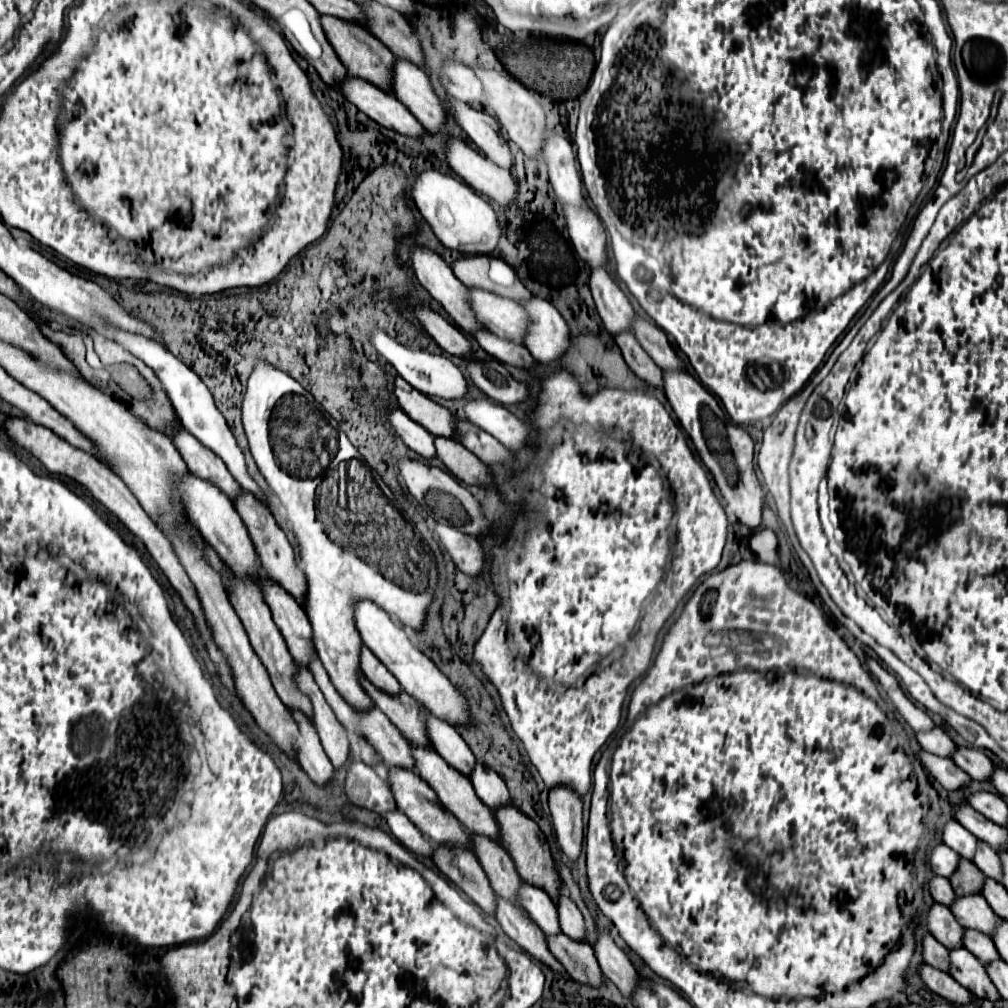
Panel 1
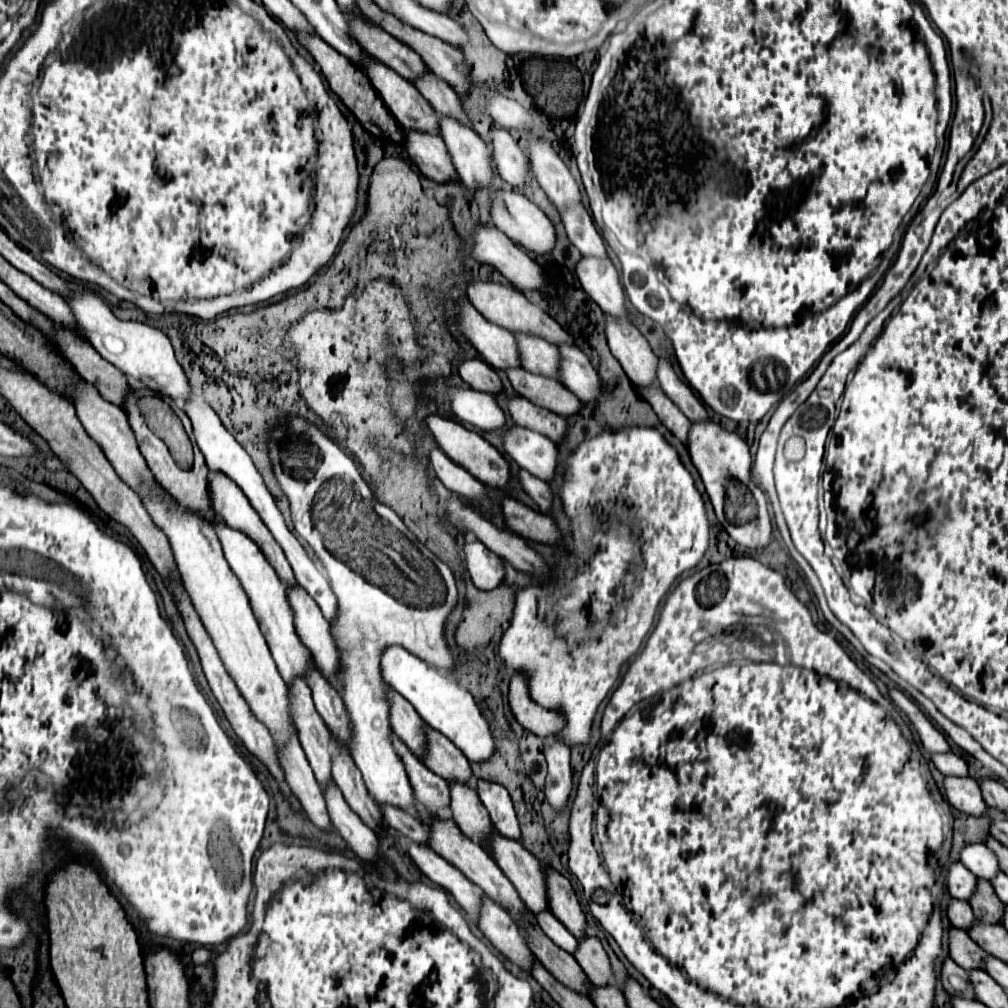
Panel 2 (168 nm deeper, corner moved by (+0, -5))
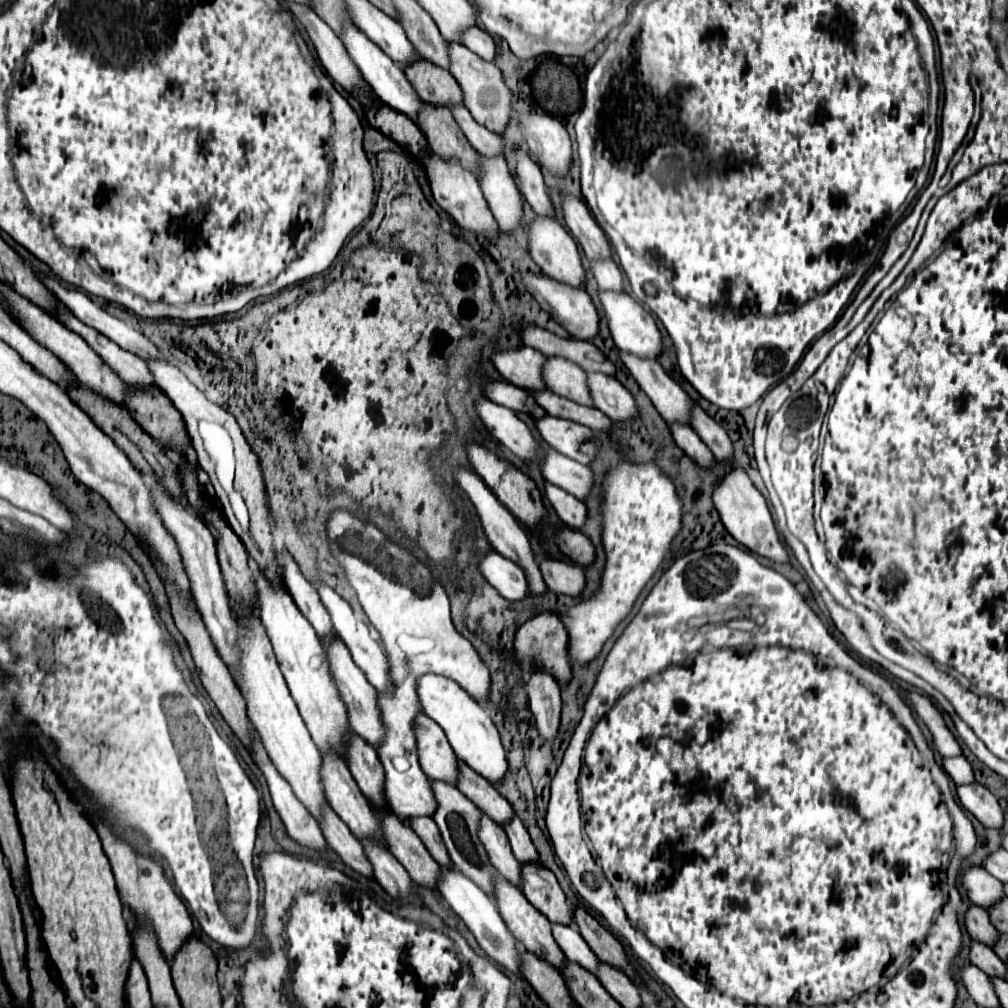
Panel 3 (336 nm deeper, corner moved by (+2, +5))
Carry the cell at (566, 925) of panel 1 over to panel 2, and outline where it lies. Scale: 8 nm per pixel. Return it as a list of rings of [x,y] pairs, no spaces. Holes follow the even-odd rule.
[[[587,936],[579,942],[579,950],[575,952],[575,960],[587,974],[589,982],[595,986],[609,986],[613,984],[613,970],[609,958],[595,936]]]

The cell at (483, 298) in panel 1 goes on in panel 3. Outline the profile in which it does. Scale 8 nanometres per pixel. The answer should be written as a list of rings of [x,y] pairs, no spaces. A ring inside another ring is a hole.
[[[545,356],[543,382],[559,396],[567,396],[577,404],[593,406],[585,372],[571,360],[563,360],[561,356]]]

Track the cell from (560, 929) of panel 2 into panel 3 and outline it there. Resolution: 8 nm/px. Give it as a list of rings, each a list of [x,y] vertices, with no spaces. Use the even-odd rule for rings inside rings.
[[[553,924],[553,938],[559,944],[559,948],[563,950],[563,954],[567,956],[567,960],[573,960],[581,964],[583,968],[587,968],[589,972],[595,972],[599,960],[591,952],[587,942],[581,938],[577,928],[571,928],[565,924]]]

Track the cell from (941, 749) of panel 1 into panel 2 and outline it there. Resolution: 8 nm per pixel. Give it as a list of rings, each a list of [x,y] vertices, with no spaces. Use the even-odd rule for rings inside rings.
[[[933,754],[933,762],[935,768],[943,774],[943,776],[959,776],[965,778],[967,776],[967,764],[963,758],[955,756],[955,754]]]

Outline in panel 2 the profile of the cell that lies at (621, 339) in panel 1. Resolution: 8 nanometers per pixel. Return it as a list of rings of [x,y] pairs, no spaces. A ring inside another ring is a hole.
[[[647,388],[647,392],[639,390],[639,394],[653,406],[653,410],[655,410],[655,414],[659,416],[661,424],[663,424],[675,438],[679,438],[679,440],[687,446],[691,422],[681,414],[681,410],[677,410],[677,406],[673,406],[673,402],[665,396],[665,392],[661,392],[661,388]]]

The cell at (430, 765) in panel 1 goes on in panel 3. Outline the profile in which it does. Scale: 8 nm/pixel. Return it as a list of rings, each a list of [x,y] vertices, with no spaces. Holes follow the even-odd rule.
[[[541,862],[521,864],[521,892],[551,922],[573,922],[571,906],[567,904],[555,874],[549,868],[543,868]]]

